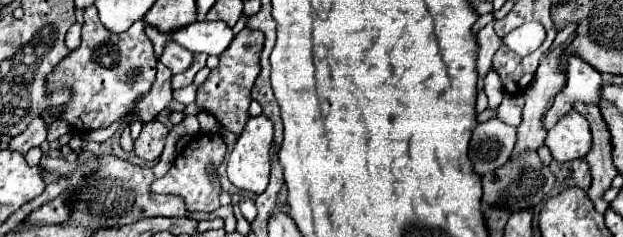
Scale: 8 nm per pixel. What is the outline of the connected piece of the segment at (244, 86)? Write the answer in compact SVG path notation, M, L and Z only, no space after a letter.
M243 28L231 42L231 46L221 54L221 62L215 70L211 70L209 78L199 86L197 90L197 100L195 104L207 112L211 112L217 122L231 130L233 134L241 134L247 120L249 120L249 102L251 102L251 88L261 72L261 52L263 52L263 42L265 42L265 34L261 34L261 30L251 30L251 28Z

